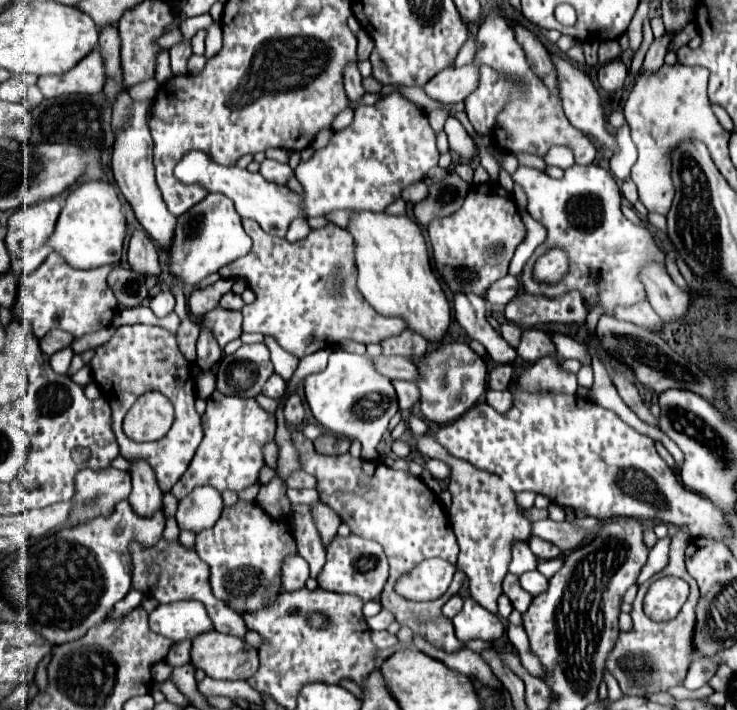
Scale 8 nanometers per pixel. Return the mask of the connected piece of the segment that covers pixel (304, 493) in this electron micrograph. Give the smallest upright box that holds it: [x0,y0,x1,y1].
[287,490,319,504]

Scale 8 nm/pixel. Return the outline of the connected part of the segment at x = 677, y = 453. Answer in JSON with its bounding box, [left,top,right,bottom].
[587,348,683,466]

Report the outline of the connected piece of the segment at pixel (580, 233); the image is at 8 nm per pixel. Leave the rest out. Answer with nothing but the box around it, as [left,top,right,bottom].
[513,164,665,316]

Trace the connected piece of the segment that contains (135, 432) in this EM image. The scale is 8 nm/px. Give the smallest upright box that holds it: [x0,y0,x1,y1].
[127,392,173,442]

